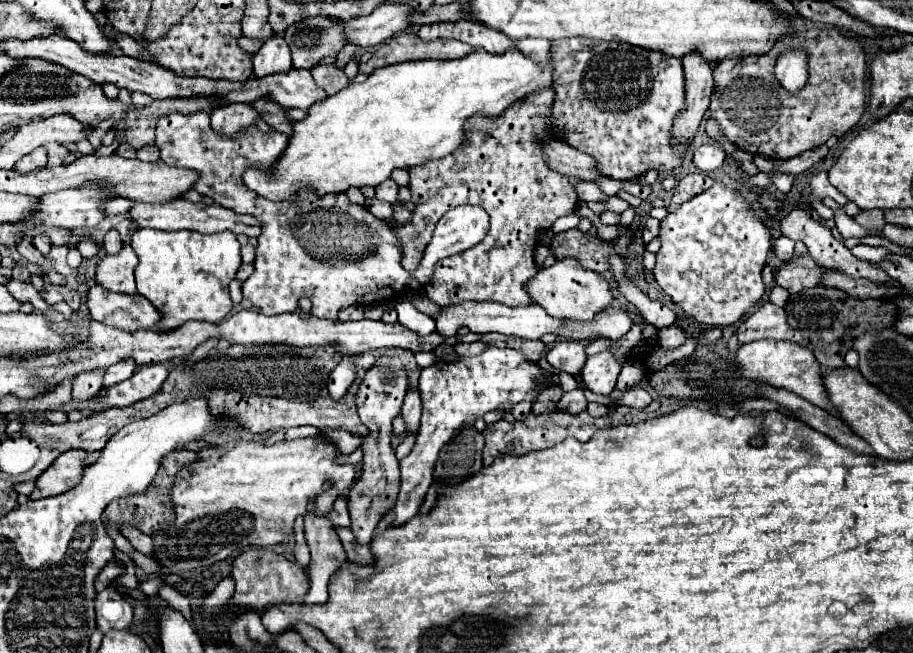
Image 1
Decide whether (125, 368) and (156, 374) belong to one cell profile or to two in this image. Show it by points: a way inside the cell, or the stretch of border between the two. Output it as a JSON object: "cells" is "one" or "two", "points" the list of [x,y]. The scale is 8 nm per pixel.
{"cells":"two","points":[[103,389],[108,389],[108,386],[115,386],[124,380],[128,380],[137,370],[137,367]]}

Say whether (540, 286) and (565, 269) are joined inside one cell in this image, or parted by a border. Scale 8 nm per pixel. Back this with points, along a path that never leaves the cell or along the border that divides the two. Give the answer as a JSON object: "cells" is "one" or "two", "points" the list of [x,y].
{"cells":"one","points":[[546,274]]}

